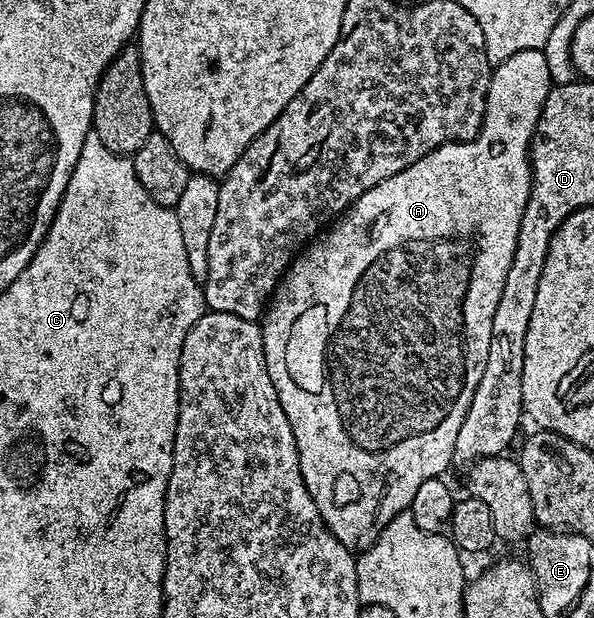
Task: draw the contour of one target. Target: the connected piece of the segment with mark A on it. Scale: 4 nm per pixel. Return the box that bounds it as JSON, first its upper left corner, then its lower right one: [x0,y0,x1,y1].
[261,49,553,553]

